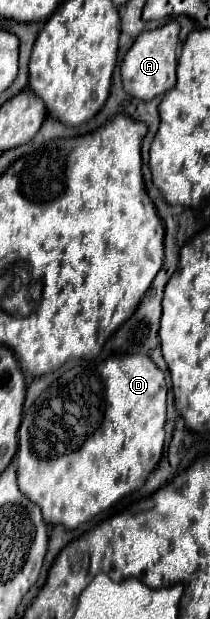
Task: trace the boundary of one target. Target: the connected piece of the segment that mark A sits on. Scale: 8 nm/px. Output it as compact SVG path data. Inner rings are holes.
M171 21L163 27L157 27L153 31L143 31L141 37L135 39L133 47L127 51L123 65L121 65L121 77L123 77L123 89L141 99L141 101L151 101L157 95L167 93L175 85L175 69L177 69L177 59L179 59L179 23Z

